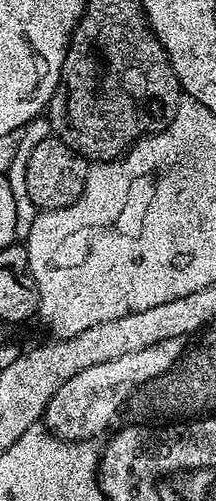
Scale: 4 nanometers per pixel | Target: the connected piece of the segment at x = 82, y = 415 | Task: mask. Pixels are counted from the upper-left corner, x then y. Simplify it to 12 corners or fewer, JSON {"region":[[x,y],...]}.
{"region":[[180,338],[84,368],[48,400],[45,429],[97,434],[135,390],[182,361]]}

